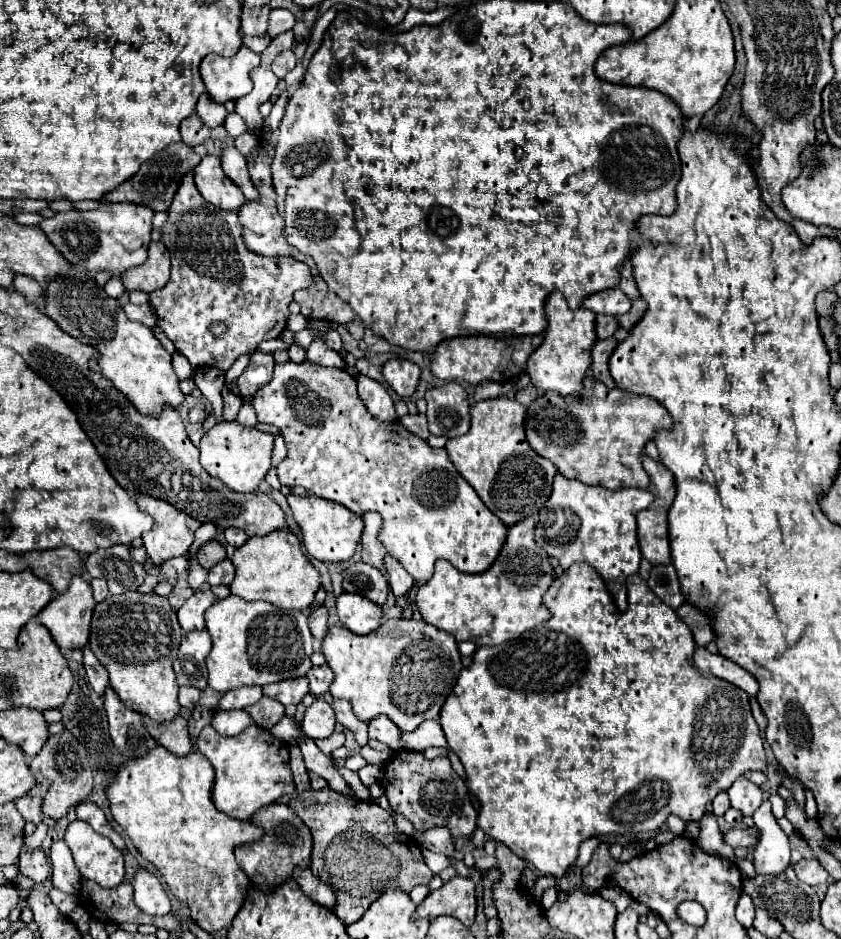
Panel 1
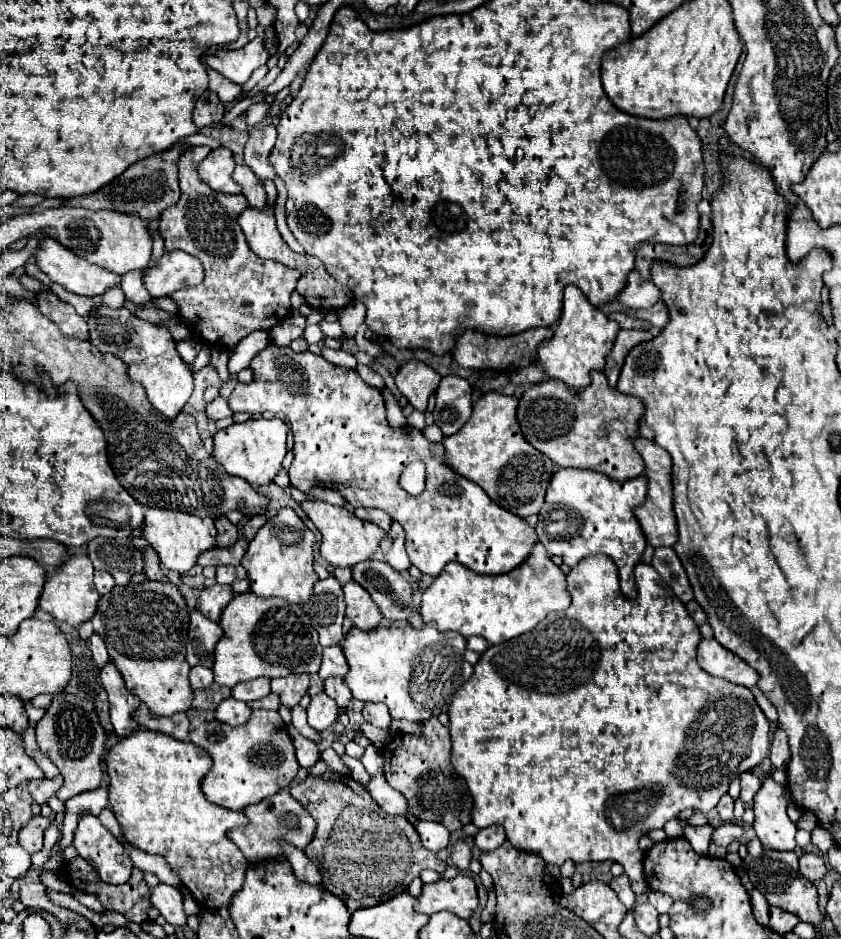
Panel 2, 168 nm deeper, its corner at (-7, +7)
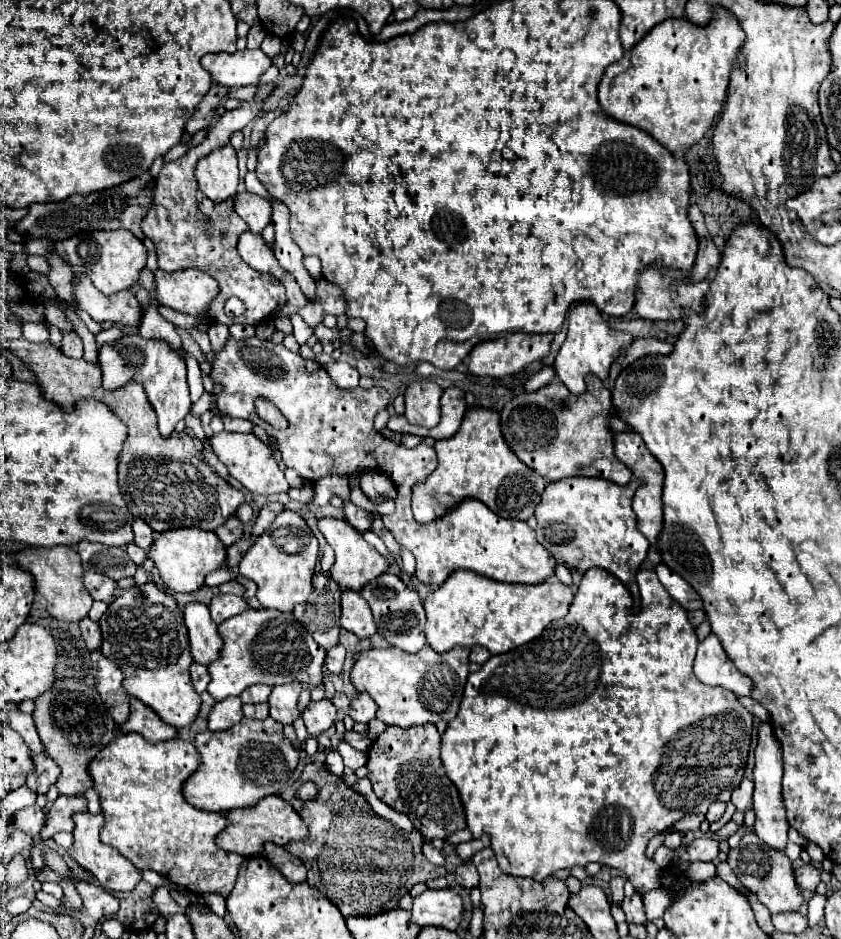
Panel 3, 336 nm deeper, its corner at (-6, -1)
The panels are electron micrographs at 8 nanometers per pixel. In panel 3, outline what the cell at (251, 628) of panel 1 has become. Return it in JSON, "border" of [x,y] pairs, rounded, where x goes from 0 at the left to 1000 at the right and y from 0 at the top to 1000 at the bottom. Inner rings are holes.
{"border":[[[294,649],[260,666],[260,676],[268,683],[258,704],[249,708],[251,727],[246,736],[265,747],[275,740],[284,740],[298,729],[337,729],[337,727],[363,727],[379,732],[384,729],[384,702],[386,691],[382,691],[367,672],[348,659],[348,653],[337,653],[329,649]],[[341,691],[346,693],[341,695]],[[353,691],[353,693],[351,693]]]}

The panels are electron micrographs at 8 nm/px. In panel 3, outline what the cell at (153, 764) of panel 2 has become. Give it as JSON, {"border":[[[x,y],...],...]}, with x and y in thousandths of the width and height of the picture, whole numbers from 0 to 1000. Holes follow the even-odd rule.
{"border":[[[151,781],[132,789],[106,815],[106,823],[113,832],[113,840],[120,851],[120,864],[125,870],[125,881],[120,883],[120,896],[137,902],[149,911],[163,925],[180,925],[213,945],[227,949],[229,953],[258,951],[272,955],[277,949],[284,921],[289,913],[282,908],[270,908],[256,900],[256,891],[270,883],[272,872],[268,868],[253,868],[249,864],[225,857],[218,849],[220,830],[229,825],[239,815],[239,806],[229,791],[218,787],[203,787],[196,791],[177,791],[163,781]]]}

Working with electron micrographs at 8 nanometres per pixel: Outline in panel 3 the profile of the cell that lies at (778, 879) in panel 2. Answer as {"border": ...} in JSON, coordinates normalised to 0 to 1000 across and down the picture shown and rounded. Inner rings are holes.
{"border":[[[888,887],[879,902],[867,906],[867,921],[874,928],[876,936],[900,953],[900,957],[917,970],[917,972],[943,972],[950,970],[955,964],[955,951],[945,940],[945,930],[938,913],[929,906],[922,906],[919,902],[912,902],[900,894],[898,887]]]}

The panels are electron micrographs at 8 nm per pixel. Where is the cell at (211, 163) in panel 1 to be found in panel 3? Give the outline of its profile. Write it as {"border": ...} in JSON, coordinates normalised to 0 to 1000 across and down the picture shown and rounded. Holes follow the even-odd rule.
{"border":[[[263,157],[246,167],[241,167],[234,174],[232,188],[237,193],[239,203],[263,216],[270,214],[282,206],[282,195],[284,195],[284,180],[282,180],[282,165],[277,157]]]}

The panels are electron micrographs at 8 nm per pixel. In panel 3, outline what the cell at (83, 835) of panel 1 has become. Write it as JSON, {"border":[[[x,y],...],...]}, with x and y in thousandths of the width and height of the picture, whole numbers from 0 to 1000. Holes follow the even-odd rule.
{"border":[[[89,866],[87,868],[89,874],[89,883],[87,883],[87,891],[89,898],[82,904],[82,911],[99,923],[103,925],[111,934],[115,934],[118,942],[127,949],[158,949],[158,945],[165,940],[168,932],[163,928],[163,923],[146,913],[139,904],[120,898],[118,894],[118,885],[122,881],[122,868],[108,868],[108,866]]]}

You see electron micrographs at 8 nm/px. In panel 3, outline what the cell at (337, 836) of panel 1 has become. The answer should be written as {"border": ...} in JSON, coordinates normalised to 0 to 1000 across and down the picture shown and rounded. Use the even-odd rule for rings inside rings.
{"border":[[[384,813],[363,815],[358,827],[360,832],[375,834],[379,845],[367,853],[358,853],[351,847],[337,847],[367,881],[367,891],[356,898],[344,898],[341,906],[363,919],[367,928],[365,940],[398,962],[408,977],[465,970],[493,940],[529,934],[529,923],[520,923],[505,915],[498,885],[484,887],[451,870],[432,847],[410,836],[405,827],[391,823]]]}

